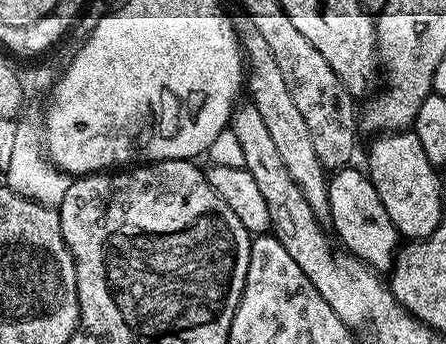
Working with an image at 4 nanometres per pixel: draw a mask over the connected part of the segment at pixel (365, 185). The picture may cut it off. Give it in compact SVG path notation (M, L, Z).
M343 168L329 175L329 225L334 226L333 233L336 238L338 233L337 241L345 249L373 270L386 272L393 266L394 256L400 249L400 235L392 224L392 216L388 216L384 204L380 204L380 196L376 196L376 188L370 183L369 177L361 169L354 169Z

